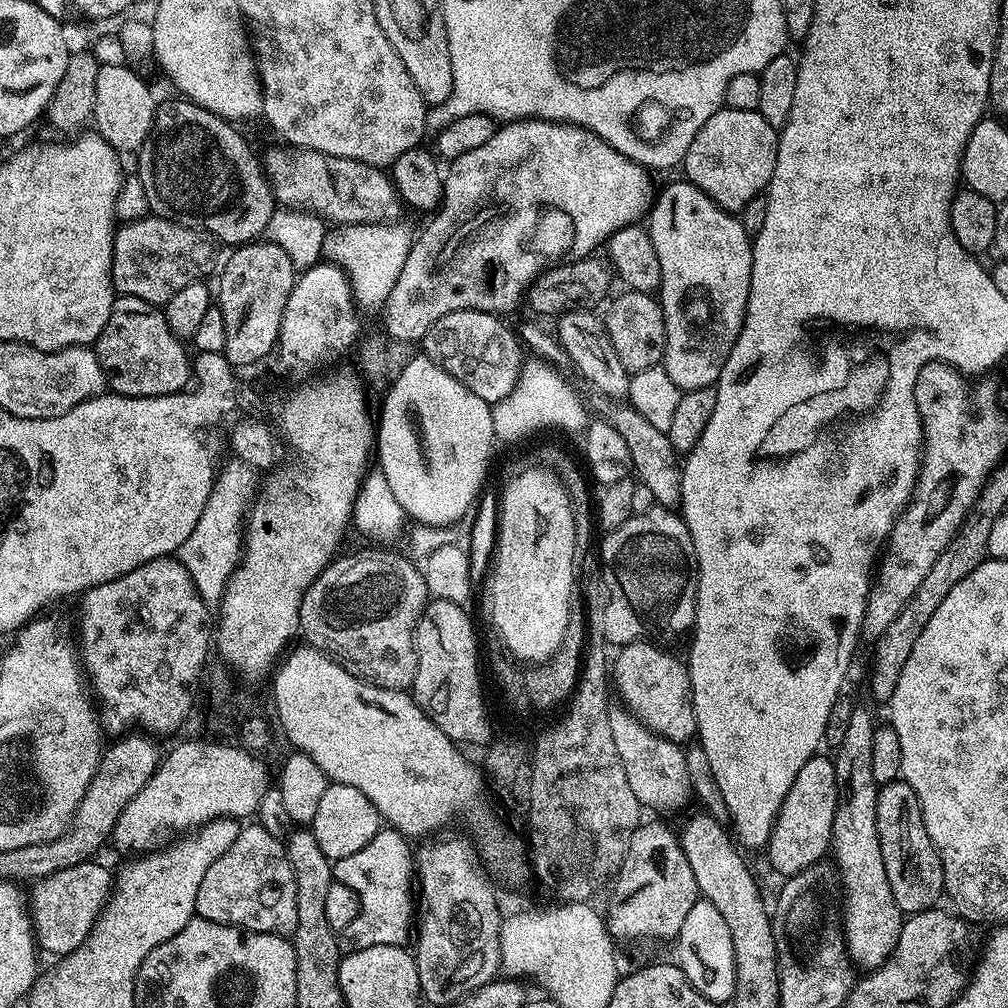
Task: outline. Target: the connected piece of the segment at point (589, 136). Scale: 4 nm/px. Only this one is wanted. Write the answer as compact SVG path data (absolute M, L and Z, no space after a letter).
M525 118L504 122L499 125L494 134L482 146L467 151L456 160L451 161L452 168L443 173L444 178L444 200L436 209L432 220L413 239L410 254L406 254L406 266L402 266L402 274L394 286L386 305L386 327L396 340L420 340L442 318L451 312L458 310L478 310L479 312L490 312L493 314L505 314L516 303L525 299L526 293L536 283L537 276L547 272L550 266L555 266L565 259L569 254L576 258L588 258L593 255L596 247L603 245L618 230L626 226L643 221L647 217L654 199L654 188L652 192L652 180L649 169L643 168L638 162L626 158L614 146L604 140L598 134L594 134L588 128L569 122L558 120L540 120L537 118Z

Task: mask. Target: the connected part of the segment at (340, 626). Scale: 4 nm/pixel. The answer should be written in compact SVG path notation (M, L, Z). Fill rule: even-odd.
M383 546L369 547L369 552L357 556L333 559L315 582L306 590L300 607L301 637L305 636L311 647L317 648L338 661L350 674L354 674L376 688L389 688L395 692L411 689L418 670L416 653L416 627L424 607L428 605L428 587L424 573L396 550Z

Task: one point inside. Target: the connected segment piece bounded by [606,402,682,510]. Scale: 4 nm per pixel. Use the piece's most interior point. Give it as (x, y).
(656, 464)

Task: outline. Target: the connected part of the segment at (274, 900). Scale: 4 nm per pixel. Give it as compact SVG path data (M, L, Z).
M258 822L245 823L243 827L241 827L238 838L234 838L230 850L226 850L226 854L222 854L222 858L218 858L218 862L214 862L214 866L210 866L210 870L206 870L206 874L202 877L202 886L198 886L196 916L199 917L199 919L218 922L219 924L234 924L237 928L243 928L249 932L273 932L275 936L291 937L298 926L298 898L296 897L294 870L290 866L290 858L288 857L285 841L274 838L274 834L270 834Z

